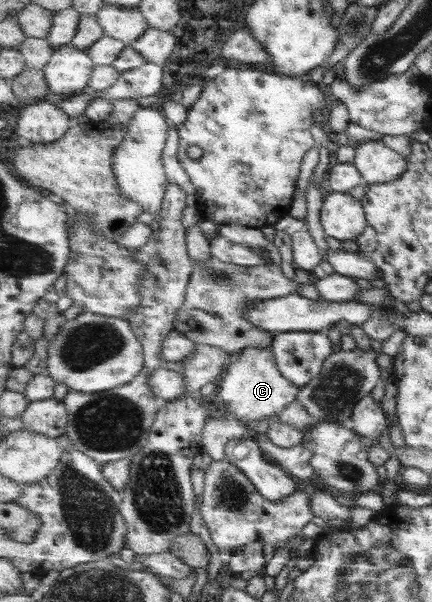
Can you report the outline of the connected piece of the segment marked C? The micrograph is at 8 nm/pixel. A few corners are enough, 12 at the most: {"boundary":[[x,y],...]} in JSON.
{"boundary":[[273,350],[234,354],[219,395],[240,422],[266,420],[300,388]]}

